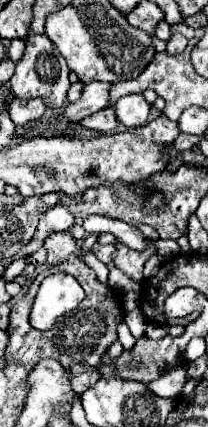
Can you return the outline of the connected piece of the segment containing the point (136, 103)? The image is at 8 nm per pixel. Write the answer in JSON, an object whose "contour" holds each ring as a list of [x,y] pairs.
{"contour":[[[126,95],[116,103],[116,117],[124,127],[140,127],[148,119],[150,105],[142,95]]]}

